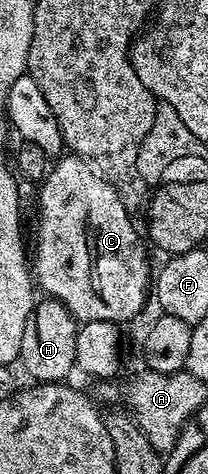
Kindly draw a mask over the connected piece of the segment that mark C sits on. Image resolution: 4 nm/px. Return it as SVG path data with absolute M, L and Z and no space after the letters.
M68 153L68 154L65 154L63 157L57 158L55 160L55 162L53 162L51 164L48 174L44 176L42 182L39 184L39 187L38 187L38 202L39 201L40 201L40 232L38 232L36 235L36 256L34 256L34 257L31 256L31 259L30 259L30 270L34 276L35 286L37 288L39 288L39 290L41 287L41 289L44 290L43 294L45 296L54 297L62 305L66 305L66 309L81 324L88 323L88 322L106 321L106 322L112 322L117 325L124 325L124 322L126 322L127 319L134 318L135 315L138 314L139 311L143 309L144 302L146 302L147 299L150 299L150 275L149 275L149 279L148 279L148 255L146 252L144 252L145 240L142 238L142 235L141 235L142 240L140 240L140 235L138 232L136 232L136 227L134 224L132 224L131 217L128 216L128 214L130 214L129 208L126 206L124 200L121 199L119 191L117 191L116 188L113 187L112 184L109 183L108 180L105 179L104 176L100 174L100 172L95 171L95 169L92 168L92 166L90 164L88 164L87 159L81 159L79 155L74 155L74 154Z

